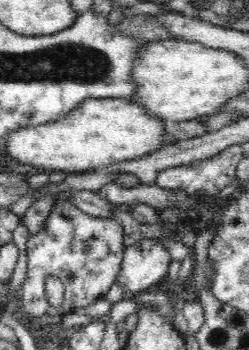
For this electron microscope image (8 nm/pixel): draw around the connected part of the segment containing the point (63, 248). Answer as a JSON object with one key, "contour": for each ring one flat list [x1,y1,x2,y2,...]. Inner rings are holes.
{"contour":[[59,199,52,206,45,226,37,234,31,235,26,244,28,254,27,280,23,289,16,294,17,312,30,319,34,316,45,317,72,313,81,308,108,297,111,285,117,285,117,275,125,252,123,245,123,225,117,219,95,217,77,208,69,199],[103,240,109,247,106,257,90,259,89,245],[47,278,58,279,65,287,64,301,60,306,52,306,45,297]]}

